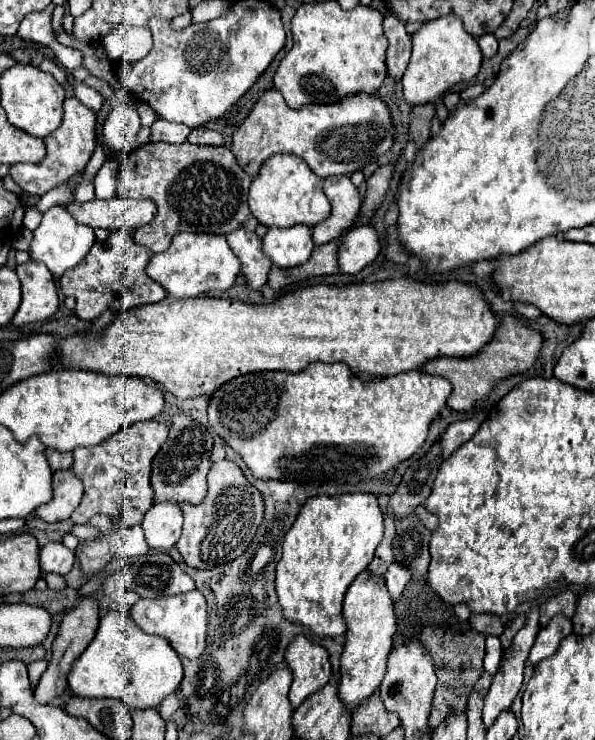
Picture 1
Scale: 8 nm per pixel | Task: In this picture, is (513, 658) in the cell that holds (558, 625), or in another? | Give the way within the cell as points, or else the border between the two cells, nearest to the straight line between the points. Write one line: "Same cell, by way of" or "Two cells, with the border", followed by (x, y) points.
Two cells, with the border (528, 660), (530, 651), (532, 650), (532, 647), (534, 646), (536, 640), (536, 635), (538, 634), (538, 631), (541, 629), (541, 627)

